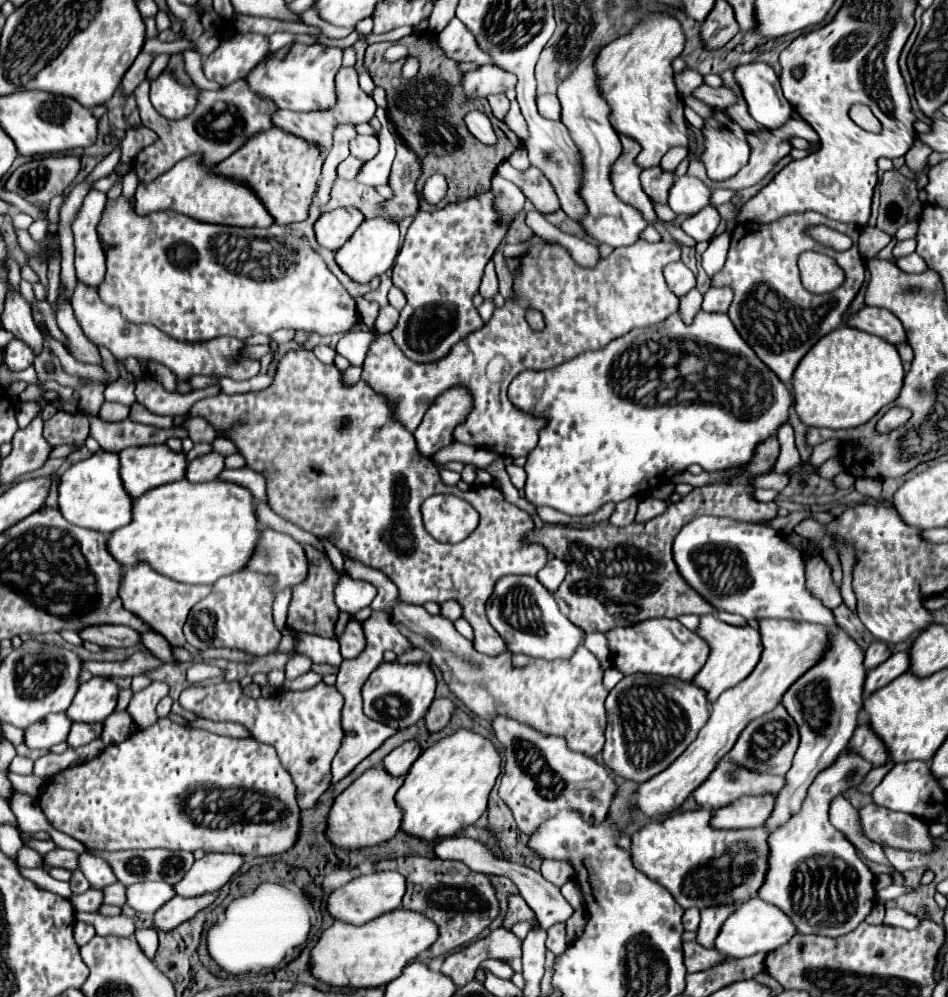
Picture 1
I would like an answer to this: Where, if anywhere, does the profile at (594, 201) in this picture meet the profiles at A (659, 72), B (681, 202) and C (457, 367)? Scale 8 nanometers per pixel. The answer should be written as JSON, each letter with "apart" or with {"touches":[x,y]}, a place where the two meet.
{"A":{"touches":[603,100]},"B":"apart","C":{"touches":[627,245]}}

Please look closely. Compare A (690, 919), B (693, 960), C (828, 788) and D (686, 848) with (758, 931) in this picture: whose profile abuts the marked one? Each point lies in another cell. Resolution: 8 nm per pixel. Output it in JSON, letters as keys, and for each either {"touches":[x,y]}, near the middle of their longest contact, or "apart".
{"A":"apart","B":{"touches":[720,952]},"C":{"touches":[780,909]},"D":{"touches":[747,899]}}

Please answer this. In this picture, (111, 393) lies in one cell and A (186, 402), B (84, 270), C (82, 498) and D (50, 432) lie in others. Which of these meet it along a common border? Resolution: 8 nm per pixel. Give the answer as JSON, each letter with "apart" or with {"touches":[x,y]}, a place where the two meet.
{"A":{"touches":[134,392]},"B":"apart","C":"apart","D":"apart"}

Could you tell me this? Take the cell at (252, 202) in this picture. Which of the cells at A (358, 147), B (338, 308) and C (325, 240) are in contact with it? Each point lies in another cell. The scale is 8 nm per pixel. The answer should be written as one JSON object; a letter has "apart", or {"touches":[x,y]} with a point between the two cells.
{"A":"apart","B":{"touches":[197,219]},"C":"apart"}

